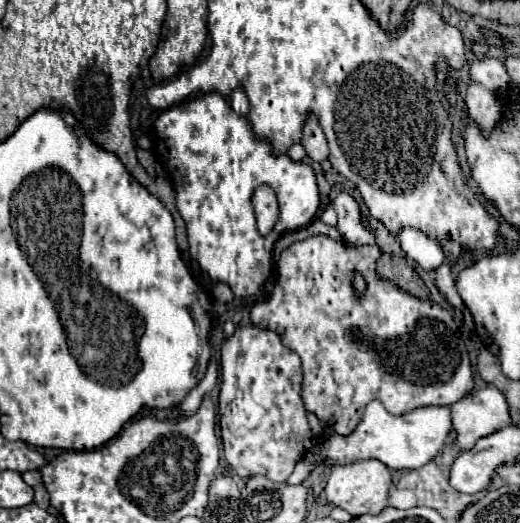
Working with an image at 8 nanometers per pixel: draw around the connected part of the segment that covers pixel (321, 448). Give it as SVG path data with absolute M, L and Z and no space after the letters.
M380 401L366 405L358 427L350 435L326 435L312 447L318 465L348 465L362 459L380 459L390 469L418 469L430 463L444 447L446 437L452 431L452 417L448 407L420 407L404 415L392 415Z

